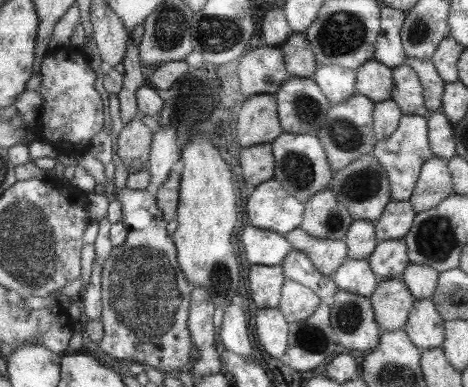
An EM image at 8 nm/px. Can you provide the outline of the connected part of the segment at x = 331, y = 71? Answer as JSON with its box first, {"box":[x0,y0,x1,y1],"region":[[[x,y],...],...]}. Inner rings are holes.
{"box":[312,65,357,105],"region":[[[318,65],[317,71],[312,77],[321,86],[325,97],[334,105],[336,103],[348,102],[357,94],[357,70],[340,67],[339,65]]]}

